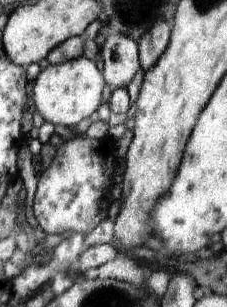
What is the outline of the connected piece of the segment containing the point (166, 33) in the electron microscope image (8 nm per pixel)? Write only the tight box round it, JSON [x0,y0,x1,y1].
[138,21,171,72]

